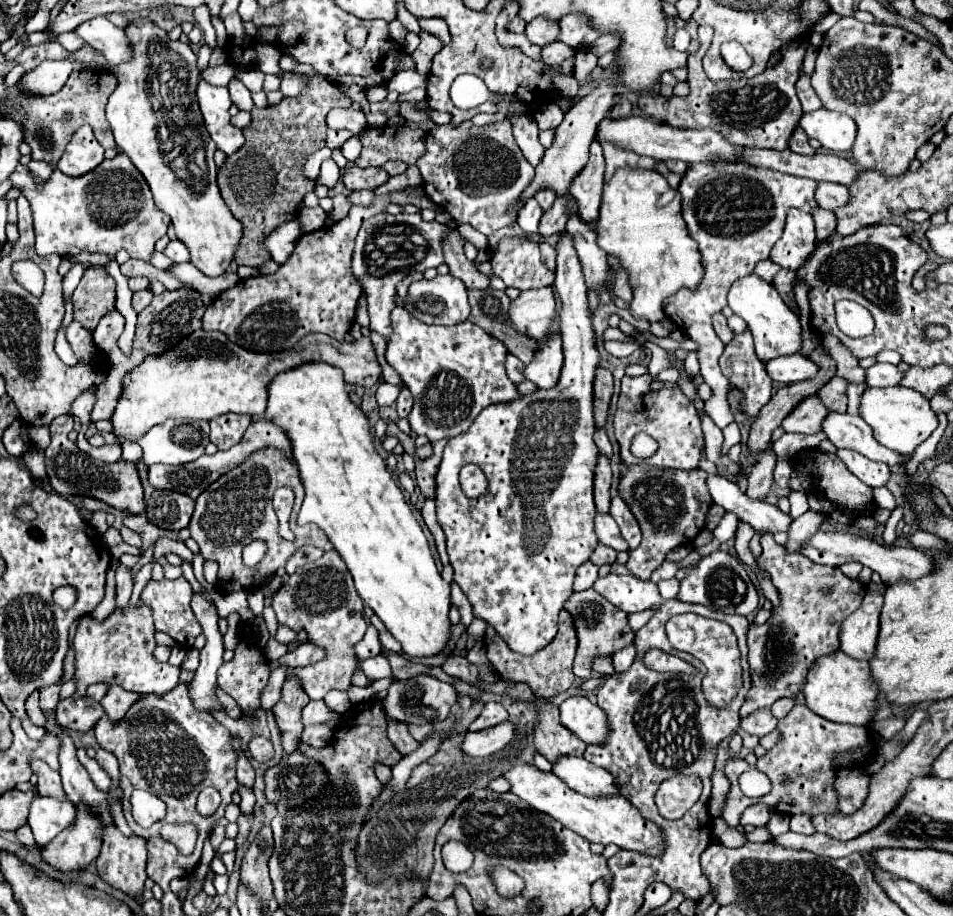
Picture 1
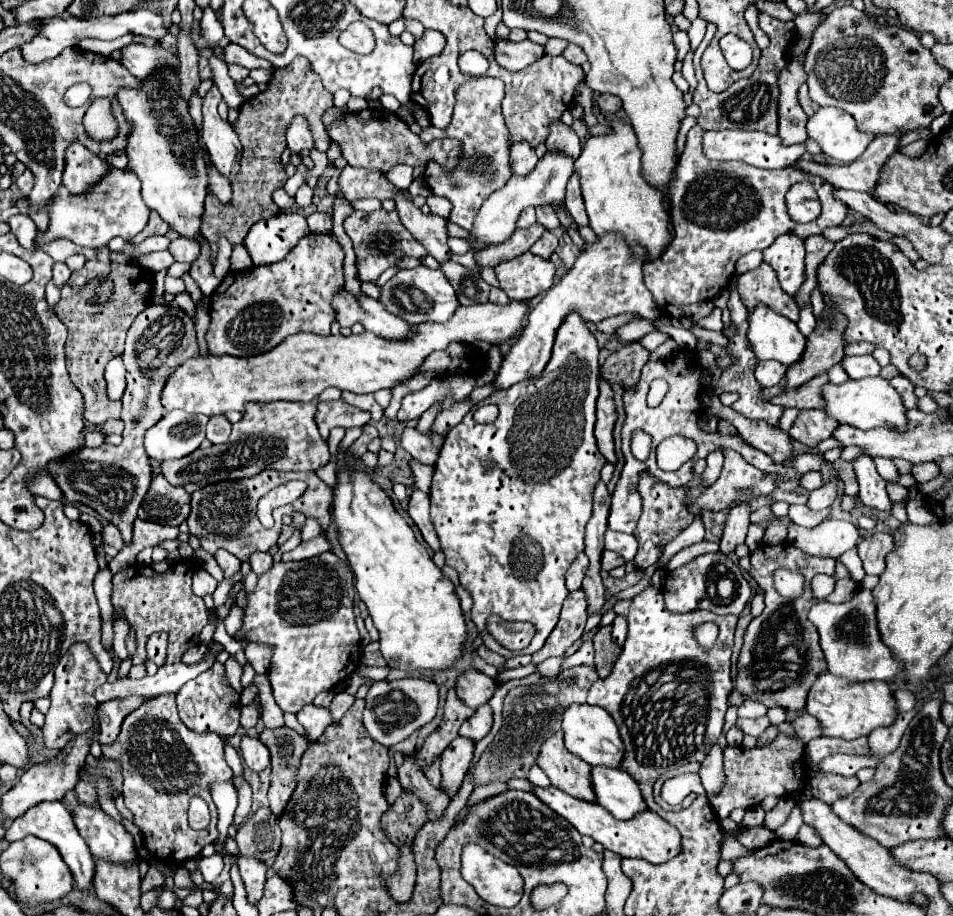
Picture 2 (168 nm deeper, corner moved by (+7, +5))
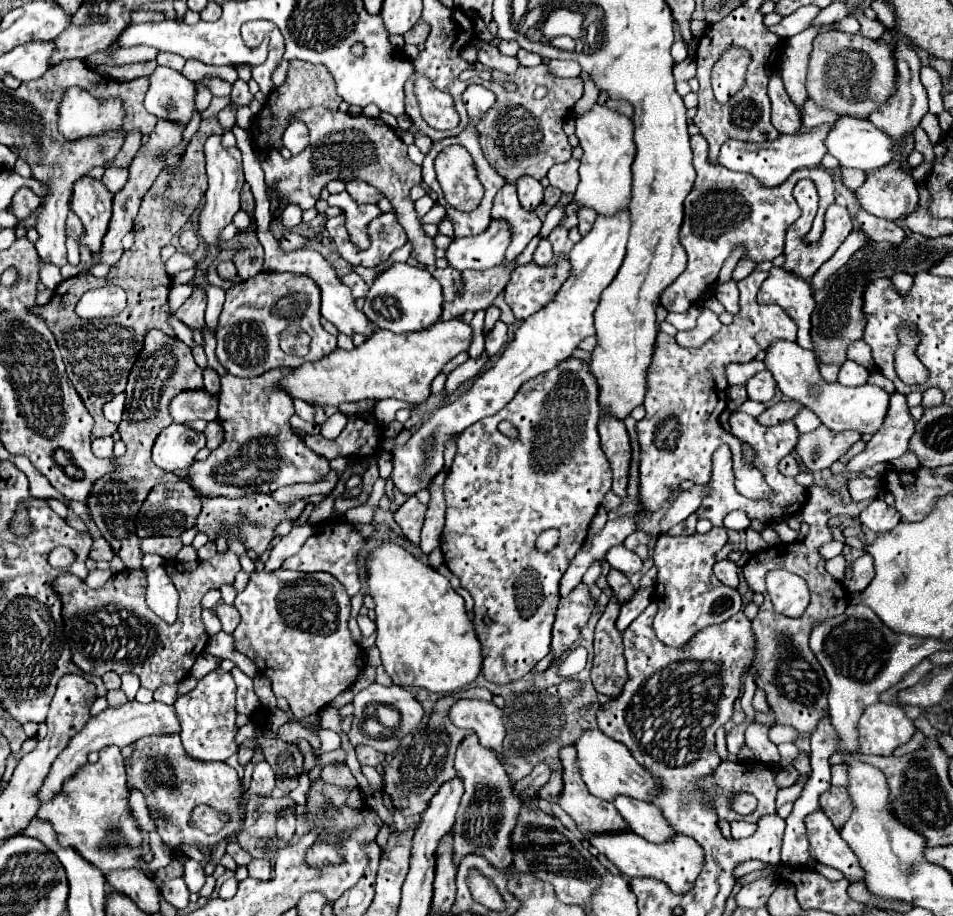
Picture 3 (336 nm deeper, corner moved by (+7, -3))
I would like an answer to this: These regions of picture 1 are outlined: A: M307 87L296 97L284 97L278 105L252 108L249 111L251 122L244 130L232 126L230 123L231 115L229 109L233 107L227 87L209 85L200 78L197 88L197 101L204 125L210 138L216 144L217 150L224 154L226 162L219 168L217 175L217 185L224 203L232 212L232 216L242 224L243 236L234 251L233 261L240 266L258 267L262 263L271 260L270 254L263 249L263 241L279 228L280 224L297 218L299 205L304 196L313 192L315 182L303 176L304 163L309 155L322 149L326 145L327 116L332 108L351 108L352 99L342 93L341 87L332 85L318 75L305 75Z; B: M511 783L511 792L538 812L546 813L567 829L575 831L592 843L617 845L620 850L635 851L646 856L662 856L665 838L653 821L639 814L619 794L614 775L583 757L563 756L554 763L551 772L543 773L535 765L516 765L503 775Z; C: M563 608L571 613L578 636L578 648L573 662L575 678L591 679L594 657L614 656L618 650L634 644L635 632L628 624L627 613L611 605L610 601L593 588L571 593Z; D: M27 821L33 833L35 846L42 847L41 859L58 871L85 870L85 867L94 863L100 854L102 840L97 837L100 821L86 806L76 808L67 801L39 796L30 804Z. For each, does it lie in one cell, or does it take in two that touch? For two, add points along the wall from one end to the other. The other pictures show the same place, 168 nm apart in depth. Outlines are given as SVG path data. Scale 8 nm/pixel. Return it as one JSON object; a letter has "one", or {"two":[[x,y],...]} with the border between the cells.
{"A":{"two":[[243,130],[244,142],[240,148],[227,157]]},"B":{"two":[[551,772],[582,794],[595,797],[619,795]]},"C":"one","D":{"two":[[77,808],[72,824],[62,829],[51,840],[41,846]]}}

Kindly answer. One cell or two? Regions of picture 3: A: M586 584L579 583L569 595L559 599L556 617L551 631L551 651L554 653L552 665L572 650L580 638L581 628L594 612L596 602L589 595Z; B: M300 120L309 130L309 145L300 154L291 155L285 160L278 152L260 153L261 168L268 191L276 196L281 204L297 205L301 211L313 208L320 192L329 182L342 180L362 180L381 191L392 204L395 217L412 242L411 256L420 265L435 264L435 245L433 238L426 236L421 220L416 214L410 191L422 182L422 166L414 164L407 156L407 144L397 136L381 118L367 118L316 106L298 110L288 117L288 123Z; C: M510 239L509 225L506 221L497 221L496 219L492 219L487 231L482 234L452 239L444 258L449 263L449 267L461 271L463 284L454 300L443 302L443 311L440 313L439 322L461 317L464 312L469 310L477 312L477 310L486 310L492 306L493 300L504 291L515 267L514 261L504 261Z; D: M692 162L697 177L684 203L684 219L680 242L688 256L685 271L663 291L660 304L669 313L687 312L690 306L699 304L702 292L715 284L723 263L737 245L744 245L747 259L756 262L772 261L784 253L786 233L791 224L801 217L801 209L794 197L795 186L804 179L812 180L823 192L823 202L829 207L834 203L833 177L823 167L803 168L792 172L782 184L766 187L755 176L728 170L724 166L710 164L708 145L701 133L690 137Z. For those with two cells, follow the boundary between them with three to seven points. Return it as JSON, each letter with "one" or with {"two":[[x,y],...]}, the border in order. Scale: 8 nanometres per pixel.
{"A":"one","B":"one","C":{"two":[[504,263],[481,270],[467,268],[461,271]]},"D":"one"}

